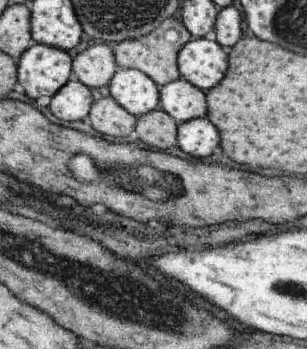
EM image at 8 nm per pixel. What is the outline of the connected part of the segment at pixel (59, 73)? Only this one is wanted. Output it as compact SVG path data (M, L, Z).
M32 43L17 64L19 84L29 98L51 98L73 77L69 53L41 43Z

